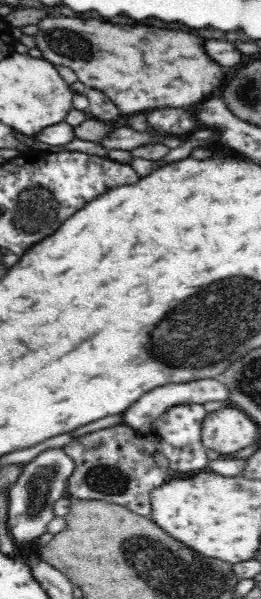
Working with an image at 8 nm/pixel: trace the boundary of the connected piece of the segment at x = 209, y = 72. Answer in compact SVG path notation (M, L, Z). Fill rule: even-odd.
M44 17L37 21L37 33L33 35L36 41L38 51L41 53L41 57L45 60L54 63L54 65L62 65L62 67L68 67L76 73L78 81L84 83L86 87L90 89L96 89L96 91L102 91L114 105L121 111L121 113L148 113L149 110L164 109L164 108L186 108L186 105L192 105L192 103L198 103L202 99L206 99L212 91L218 89L218 85L222 83L222 69L212 63L206 53L202 51L202 39L200 37L194 37L190 33L184 33L184 31L170 31L170 29L156 29L156 27L146 27L146 25L112 25L112 23L102 23L102 21L96 21L96 19L74 19L74 17Z

